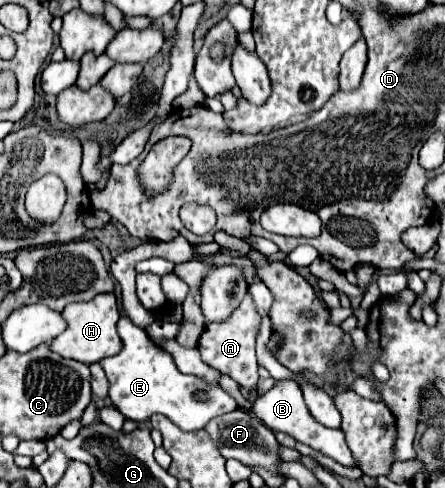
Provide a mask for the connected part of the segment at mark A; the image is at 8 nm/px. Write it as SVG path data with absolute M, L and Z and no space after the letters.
M247 292L245 300L241 302L241 306L237 308L237 312L233 312L233 316L229 316L229 320L225 324L213 324L213 328L207 328L201 338L199 338L199 352L201 358L217 368L221 374L231 376L237 384L241 384L247 390L255 390L257 386L257 356L255 356L255 340L257 340L257 332L261 326L261 316L255 310L253 298Z

